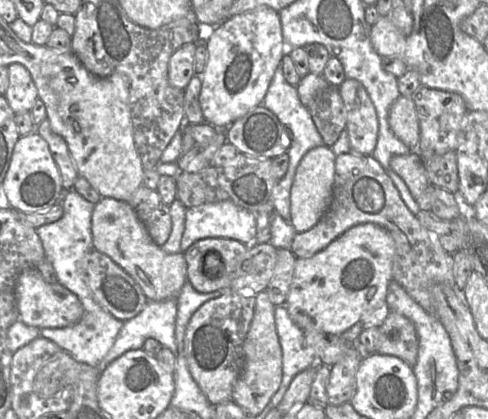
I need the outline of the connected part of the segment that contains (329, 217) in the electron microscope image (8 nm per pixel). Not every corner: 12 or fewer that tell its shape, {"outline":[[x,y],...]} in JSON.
{"outline":[[372,155],[336,157],[331,203],[291,251],[308,258],[353,226],[395,242],[392,277],[436,316],[453,254]]}

